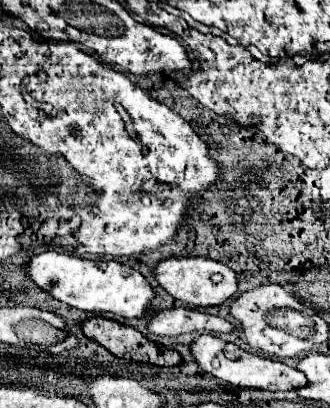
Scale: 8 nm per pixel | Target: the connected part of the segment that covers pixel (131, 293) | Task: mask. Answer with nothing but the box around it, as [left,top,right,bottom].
[28,250,156,318]

